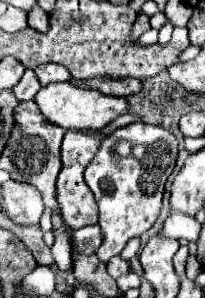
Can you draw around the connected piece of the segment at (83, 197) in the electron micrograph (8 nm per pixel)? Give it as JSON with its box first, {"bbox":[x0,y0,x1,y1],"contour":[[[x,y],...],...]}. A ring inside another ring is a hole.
{"bbox":[56,131,108,229],"contour":[[[66,131],[62,141],[62,171],[56,181],[58,189],[58,201],[60,201],[60,213],[62,219],[68,223],[70,229],[80,229],[84,225],[98,223],[98,205],[92,197],[92,191],[88,189],[84,181],[84,169],[92,161],[92,157],[98,153],[98,145],[108,137],[102,131]]]}

